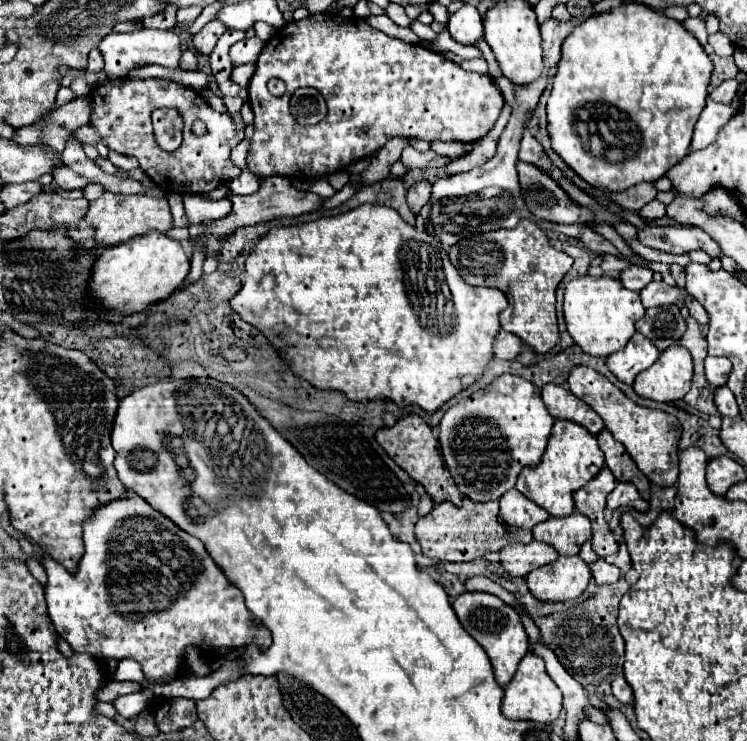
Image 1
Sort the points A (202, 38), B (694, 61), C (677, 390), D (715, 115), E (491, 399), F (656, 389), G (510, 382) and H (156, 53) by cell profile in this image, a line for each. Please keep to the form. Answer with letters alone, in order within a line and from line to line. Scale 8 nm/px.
A
B
C F
D
E G
H

